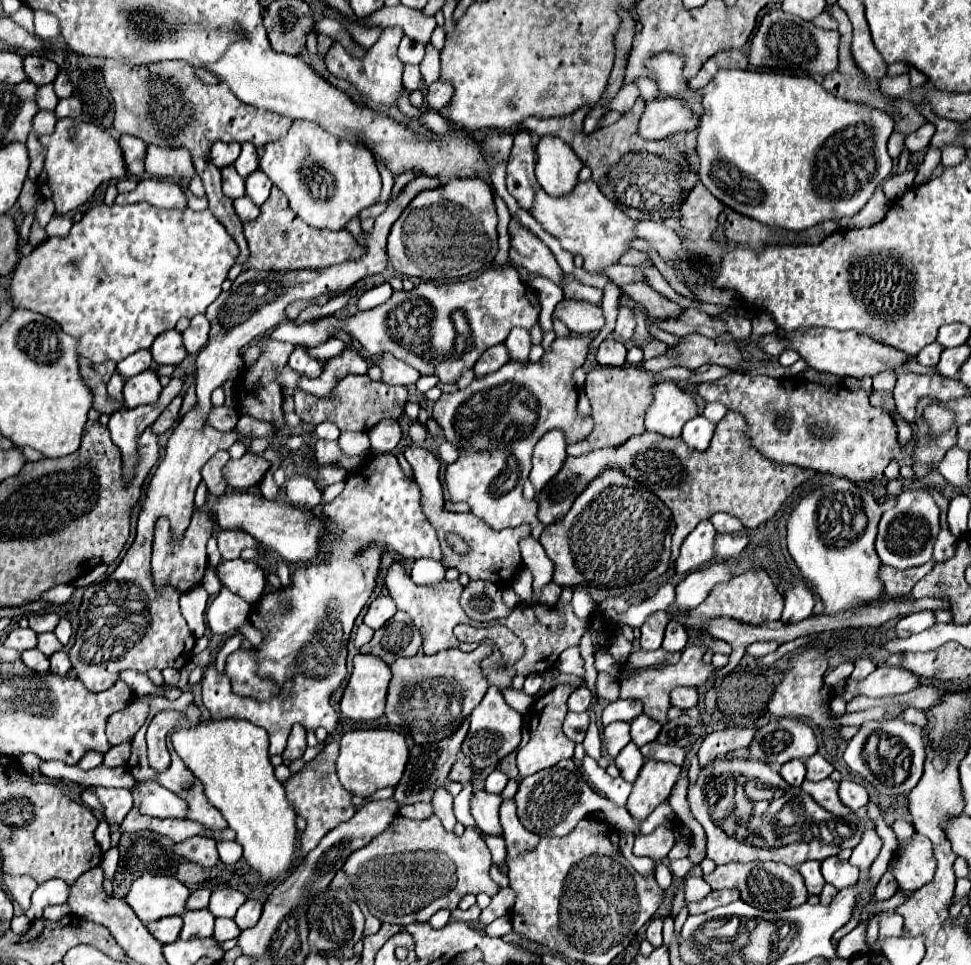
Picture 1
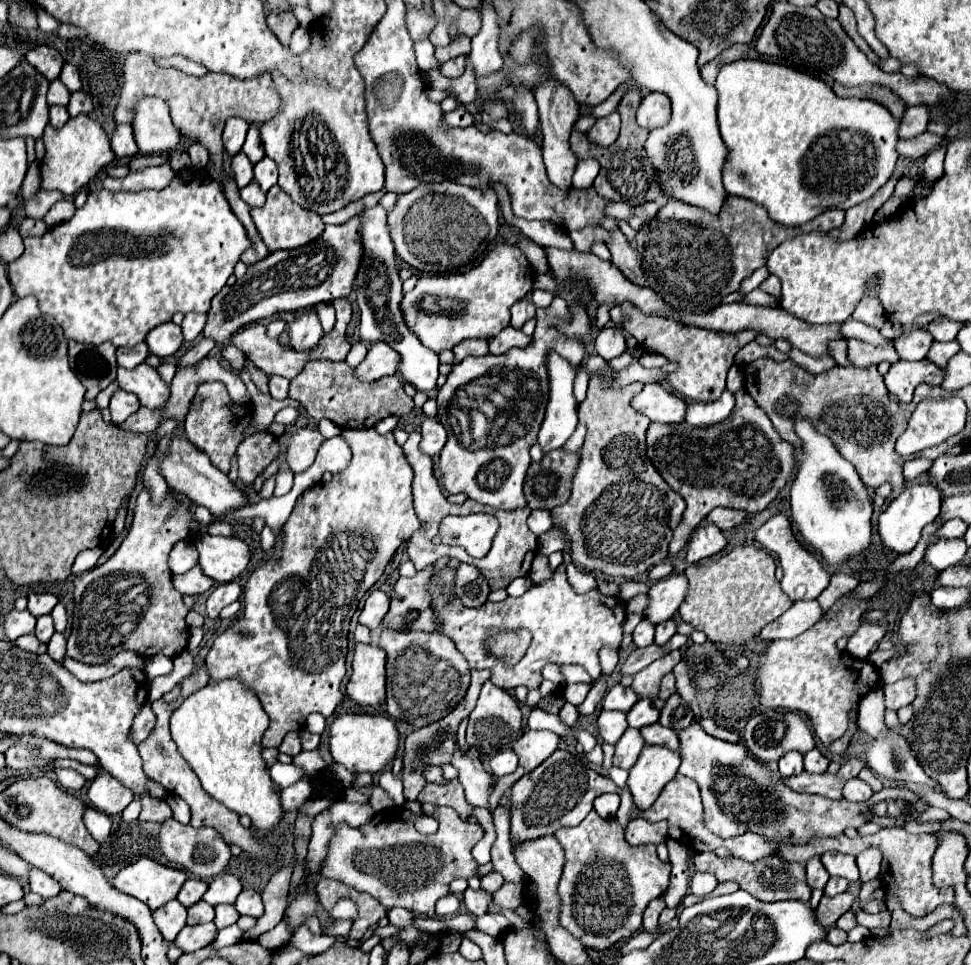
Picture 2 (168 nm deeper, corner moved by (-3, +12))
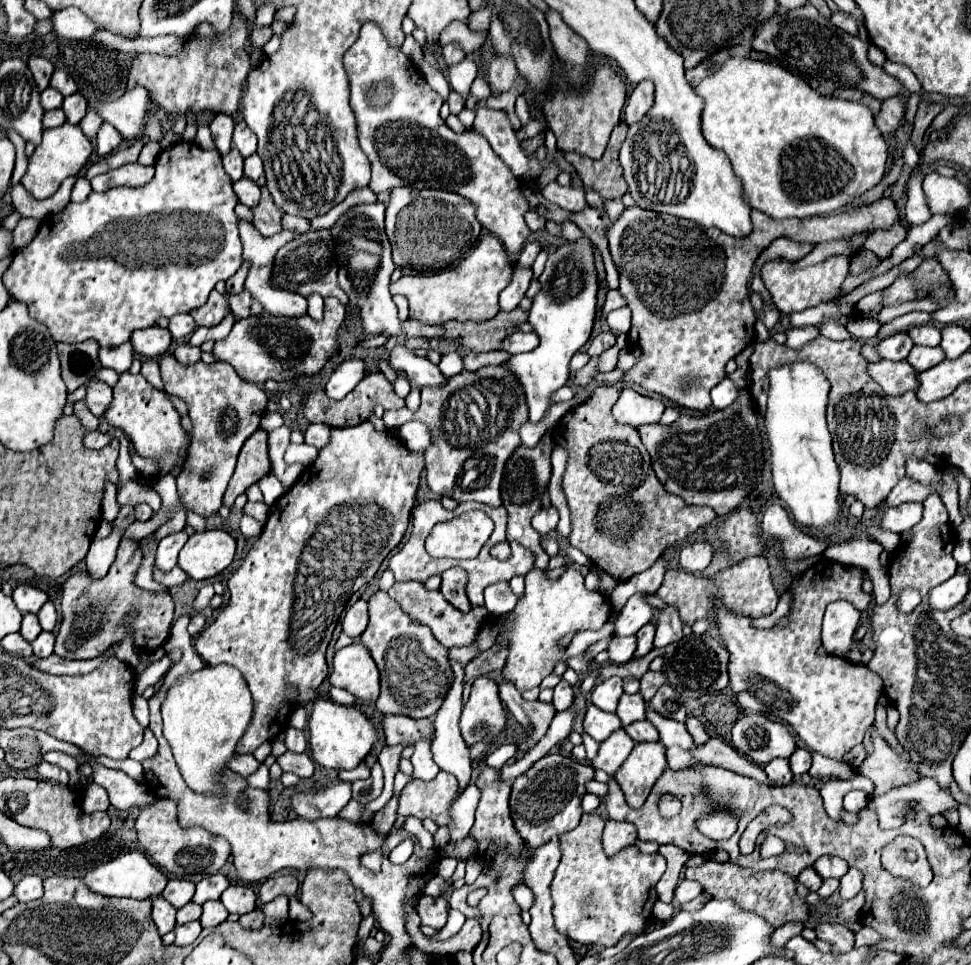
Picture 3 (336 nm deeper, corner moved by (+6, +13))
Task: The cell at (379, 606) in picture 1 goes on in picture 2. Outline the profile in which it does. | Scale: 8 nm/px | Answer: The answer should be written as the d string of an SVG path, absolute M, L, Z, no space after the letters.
M376 589L366 599L366 605L364 605L362 613L360 613L360 623L366 625L368 629L378 629L380 621L388 613L388 609L390 609L390 595Z

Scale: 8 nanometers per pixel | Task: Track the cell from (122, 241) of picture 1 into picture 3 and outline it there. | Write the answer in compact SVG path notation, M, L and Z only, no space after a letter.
M187 140L171 144L159 152L157 162L155 162L155 176L145 186L139 186L139 188L121 186L121 188L111 188L101 194L91 192L91 196L85 202L79 202L79 204L69 202L61 212L57 212L57 216L55 214L47 216L41 222L37 236L25 248L15 252L15 258L3 276L3 284L9 290L11 298L27 304L31 318L35 318L37 322L41 322L49 328L49 334L53 336L55 342L75 344L75 342L95 340L101 346L109 346L109 348L121 346L123 342L129 340L133 330L153 326L157 322L157 318L161 318L161 316L171 318L175 314L191 312L191 310L203 306L207 302L209 292L215 288L215 284L219 280L229 280L241 268L243 248L241 248L237 216L235 216L237 202L239 202L239 198L231 188L231 178L225 174L223 166L221 166L221 154L217 150L203 150L199 144L187 142Z

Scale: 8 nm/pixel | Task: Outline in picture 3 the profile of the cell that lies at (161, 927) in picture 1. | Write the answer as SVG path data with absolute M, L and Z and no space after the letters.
M161 896L153 898L153 920L155 920L161 936L175 928L175 912L177 910L167 900L163 900Z

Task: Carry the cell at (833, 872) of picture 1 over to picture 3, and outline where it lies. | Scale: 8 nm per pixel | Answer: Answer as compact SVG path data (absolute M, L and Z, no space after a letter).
M821 856L817 862L815 862L815 872L825 880L825 878L841 878L843 874L847 874L849 866L845 860L839 860L839 858L833 858L833 856Z

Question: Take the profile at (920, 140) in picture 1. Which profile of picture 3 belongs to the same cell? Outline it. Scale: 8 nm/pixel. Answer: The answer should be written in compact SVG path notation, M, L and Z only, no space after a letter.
M887 98L881 104L881 110L875 114L875 124L881 130L881 134L889 136L891 132L895 132L903 120L905 114L905 106L899 98Z

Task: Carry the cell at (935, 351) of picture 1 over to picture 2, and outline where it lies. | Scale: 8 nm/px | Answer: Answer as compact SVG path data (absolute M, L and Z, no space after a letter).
M916 331L916 333L910 333L908 337L900 337L894 341L894 347L900 355L900 359L906 359L906 361L920 361L920 359L926 359L928 355L928 349L932 347L934 339L928 331Z

